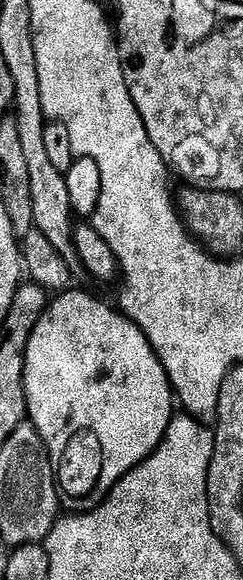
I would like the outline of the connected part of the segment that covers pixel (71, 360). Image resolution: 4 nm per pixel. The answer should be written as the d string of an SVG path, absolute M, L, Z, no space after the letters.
M76 288L54 298L35 324L25 349L25 409L49 450L60 505L69 512L84 512L94 510L127 472L155 452L175 416L175 395L147 336L120 309L112 310Z

